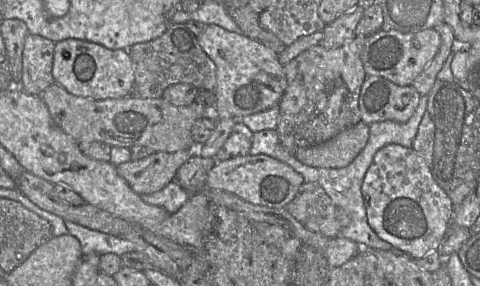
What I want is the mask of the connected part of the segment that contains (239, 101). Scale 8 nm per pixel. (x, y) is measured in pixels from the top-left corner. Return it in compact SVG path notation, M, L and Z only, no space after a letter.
M207 25L197 38L217 67L213 108L216 120L240 120L279 104L286 88L284 66L279 61L279 54L244 34L230 32L218 25Z

